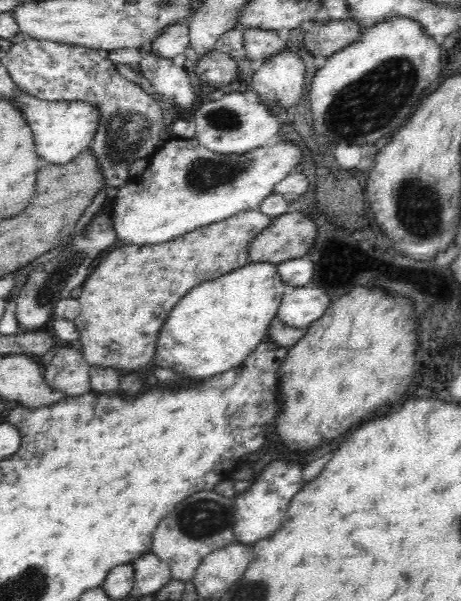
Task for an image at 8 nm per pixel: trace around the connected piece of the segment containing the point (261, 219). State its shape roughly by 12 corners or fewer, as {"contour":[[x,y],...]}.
{"contour":[[257,208],[111,250],[74,323],[90,366],[149,366],[200,283],[249,263]]}

